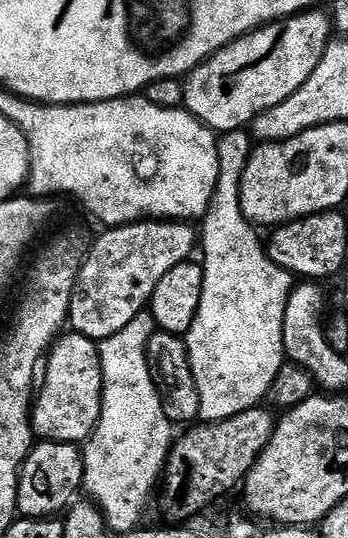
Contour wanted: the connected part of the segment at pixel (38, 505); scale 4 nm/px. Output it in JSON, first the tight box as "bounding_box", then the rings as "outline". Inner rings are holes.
{"bounding_box":[16,442,84,519],"outline":[[[37,442],[20,466],[20,484],[16,490],[17,512],[29,519],[59,516],[77,498],[76,490],[81,490],[83,482],[84,457],[77,444]]]}

